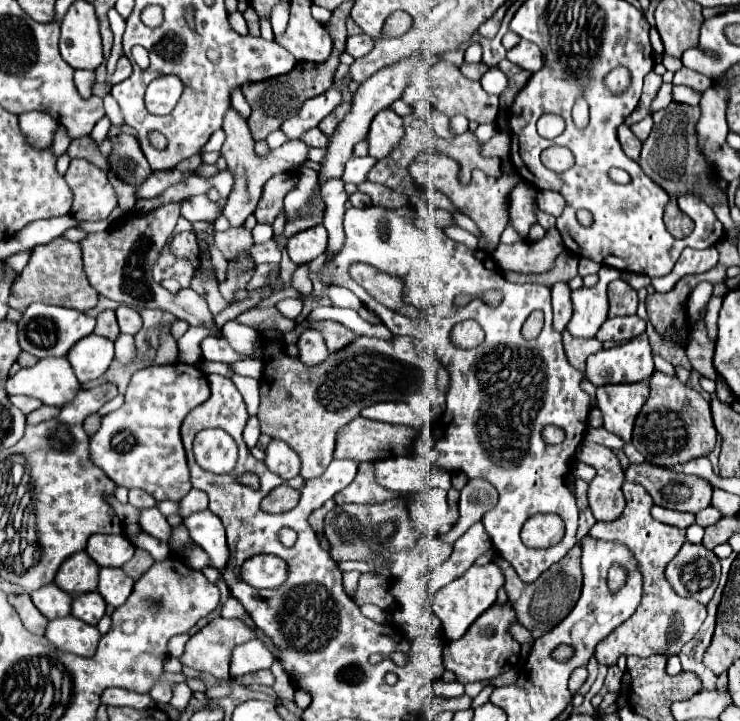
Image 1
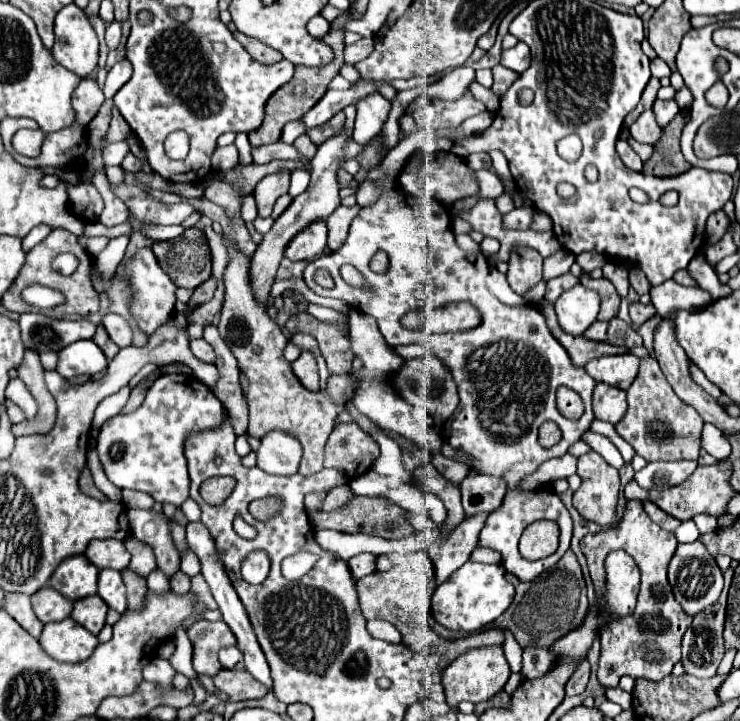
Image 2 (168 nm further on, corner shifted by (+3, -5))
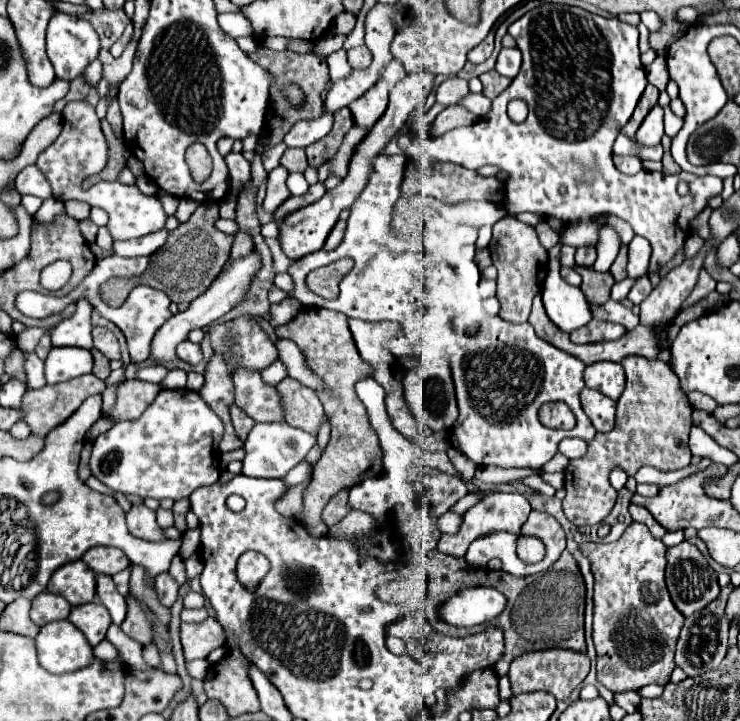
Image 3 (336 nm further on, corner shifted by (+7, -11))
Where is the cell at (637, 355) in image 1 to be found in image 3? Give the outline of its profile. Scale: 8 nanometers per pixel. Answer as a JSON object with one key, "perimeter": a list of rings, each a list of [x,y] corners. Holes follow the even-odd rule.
{"perimeter":[[[596,362],[592,366],[586,366],[584,382],[586,382],[586,386],[600,390],[602,394],[610,396],[612,400],[618,400],[618,396],[622,396],[624,386],[626,386],[626,374],[622,370],[622,364]]]}

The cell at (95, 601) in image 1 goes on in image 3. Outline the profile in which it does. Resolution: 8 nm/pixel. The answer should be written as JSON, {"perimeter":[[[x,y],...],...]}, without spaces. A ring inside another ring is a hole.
{"perimeter":[[[96,602],[74,606],[68,620],[82,630],[82,634],[86,636],[86,640],[92,646],[96,646],[106,636],[106,630],[112,624],[106,608],[102,604],[96,604]]]}

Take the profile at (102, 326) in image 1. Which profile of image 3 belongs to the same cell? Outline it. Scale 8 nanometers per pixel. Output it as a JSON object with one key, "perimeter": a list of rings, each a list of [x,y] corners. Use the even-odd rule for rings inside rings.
{"perimeter":[[[92,348],[92,356],[94,356],[94,370],[92,374],[96,374],[100,380],[106,380],[110,374],[110,360],[96,348]]]}

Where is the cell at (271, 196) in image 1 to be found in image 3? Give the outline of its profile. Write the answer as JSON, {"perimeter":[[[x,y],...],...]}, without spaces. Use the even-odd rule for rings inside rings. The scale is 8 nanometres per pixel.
{"perimeter":[[[278,166],[274,168],[272,172],[268,172],[268,182],[266,182],[266,198],[262,202],[262,208],[266,212],[274,212],[288,196],[288,188],[286,188],[286,176],[288,176],[288,170],[284,166]]]}

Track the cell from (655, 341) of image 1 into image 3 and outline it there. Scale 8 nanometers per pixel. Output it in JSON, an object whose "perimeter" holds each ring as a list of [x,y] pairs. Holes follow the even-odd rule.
{"perimeter":[[[576,266],[574,268],[580,276],[582,276],[582,292],[586,296],[586,300],[590,304],[596,304],[596,306],[602,306],[604,302],[610,300],[610,288],[614,284],[614,278],[610,272],[606,274],[600,274],[592,268],[582,268],[582,266]]]}

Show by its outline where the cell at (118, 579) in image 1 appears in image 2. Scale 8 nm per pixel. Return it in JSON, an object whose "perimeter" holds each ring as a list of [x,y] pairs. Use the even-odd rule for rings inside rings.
{"perimeter":[[[100,570],[98,578],[98,596],[116,612],[126,612],[126,588],[120,572],[116,570]]]}

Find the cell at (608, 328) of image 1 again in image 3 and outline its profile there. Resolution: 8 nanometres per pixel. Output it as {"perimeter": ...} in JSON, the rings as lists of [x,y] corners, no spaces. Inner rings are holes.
{"perimeter":[[[592,318],[590,324],[574,330],[570,334],[570,340],[574,344],[590,344],[590,342],[606,342],[606,340],[618,340],[626,334],[626,328],[614,322],[606,320],[596,320]]]}

